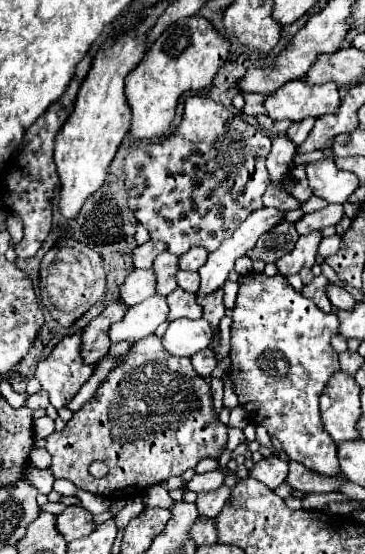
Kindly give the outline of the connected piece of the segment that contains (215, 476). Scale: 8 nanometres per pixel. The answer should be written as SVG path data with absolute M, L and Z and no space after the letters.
M218 467L218 469L214 469L214 471L194 475L192 481L190 481L186 487L188 487L190 491L194 491L194 493L200 493L200 491L212 491L212 489L218 489L230 473L232 473L230 469Z

